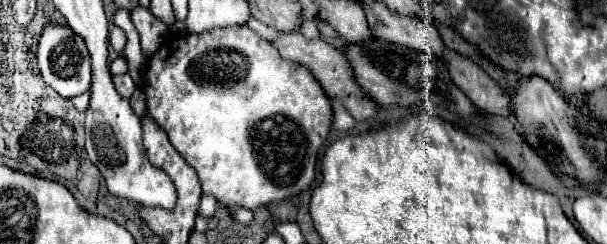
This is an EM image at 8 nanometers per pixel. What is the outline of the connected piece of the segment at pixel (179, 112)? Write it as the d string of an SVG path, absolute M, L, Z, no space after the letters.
M227 27L227 29L205 31L205 33L193 33L193 35L185 35L185 37L169 37L161 45L161 49L149 57L149 65L147 65L147 71L143 75L143 91L147 95L147 111L151 113L151 117L155 121L159 121L159 125L165 129L169 141L181 153L181 157L187 161L187 165L197 171L201 185L203 185L203 193L213 195L223 205L225 211L233 211L235 207L255 211L257 207L269 205L273 201L281 201L281 199L289 199L293 195L299 195L301 191L305 191L315 181L317 155L319 155L319 149L329 135L331 121L333 121L331 101L325 95L319 81L313 77L313 73L307 67L283 59L279 55L279 51L271 43L261 39L253 29Z

